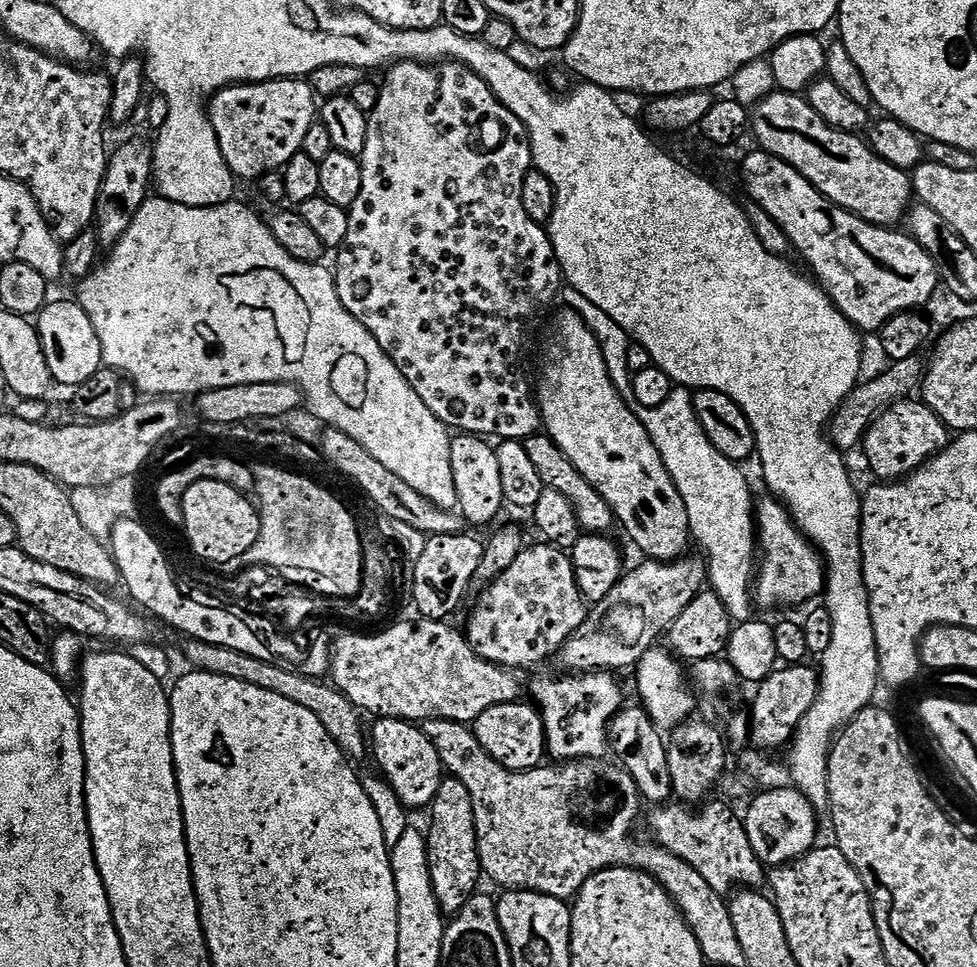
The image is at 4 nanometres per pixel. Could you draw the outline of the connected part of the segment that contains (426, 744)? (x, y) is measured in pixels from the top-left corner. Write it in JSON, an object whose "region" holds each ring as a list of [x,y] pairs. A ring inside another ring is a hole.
{"region":[[[386,716],[377,719],[375,723],[372,732],[370,728],[370,752],[371,755],[372,752],[376,755],[376,760],[384,771],[383,779],[405,805],[413,804],[416,808],[427,809],[438,794],[442,779],[442,765],[438,750],[434,750],[434,742],[430,742],[423,727],[406,720]]]}

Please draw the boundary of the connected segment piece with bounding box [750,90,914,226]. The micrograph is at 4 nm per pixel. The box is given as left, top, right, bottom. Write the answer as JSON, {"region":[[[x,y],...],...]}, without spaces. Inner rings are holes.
{"region":[[[773,90],[755,105],[754,115],[750,120],[750,128],[756,131],[756,140],[763,151],[771,156],[777,156],[785,160],[794,170],[802,173],[817,190],[830,202],[858,214],[866,222],[896,226],[905,219],[906,213],[913,203],[914,193],[912,190],[912,177],[907,171],[895,168],[888,161],[877,156],[867,143],[859,135],[851,132],[840,132],[832,128],[814,106],[810,106],[803,95],[794,92]]]}

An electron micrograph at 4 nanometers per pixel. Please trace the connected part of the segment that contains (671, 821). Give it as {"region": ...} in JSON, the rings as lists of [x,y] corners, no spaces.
{"region":[[[667,802],[653,807],[652,813],[644,820],[647,839],[659,848],[670,850],[670,854],[682,858],[682,862],[694,866],[694,870],[710,882],[715,892],[727,893],[731,884],[740,884],[736,886],[748,890],[759,889],[763,880],[765,883],[766,868],[754,854],[754,846],[750,846],[743,819],[724,804],[710,803],[697,808],[681,802]]]}

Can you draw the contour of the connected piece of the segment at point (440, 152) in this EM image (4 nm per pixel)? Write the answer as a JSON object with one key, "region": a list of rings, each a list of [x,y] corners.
{"region":[[[402,60],[391,65],[387,72],[388,81],[383,81],[378,106],[367,113],[368,137],[358,157],[362,169],[362,190],[354,206],[348,209],[350,230],[346,230],[344,245],[335,253],[338,298],[351,316],[358,318],[358,322],[370,330],[378,346],[382,346],[394,366],[398,366],[402,378],[406,378],[414,394],[426,402],[430,414],[437,416],[445,428],[481,438],[497,436],[495,439],[500,442],[523,442],[526,437],[537,435],[542,428],[534,384],[524,373],[524,343],[528,340],[532,323],[555,302],[562,285],[560,263],[547,227],[534,222],[534,218],[526,214],[526,206],[522,206],[522,182],[534,168],[528,128],[494,95],[483,78],[462,64],[444,62],[436,67]]]}

